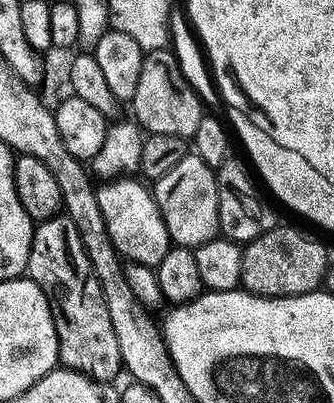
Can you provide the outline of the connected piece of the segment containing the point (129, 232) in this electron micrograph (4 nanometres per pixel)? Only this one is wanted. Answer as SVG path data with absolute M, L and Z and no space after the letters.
M130 176L109 181L103 186L106 187L98 190L100 212L104 212L104 224L108 224L108 236L112 236L116 252L127 263L156 268L172 249L172 243L151 187L145 181Z

